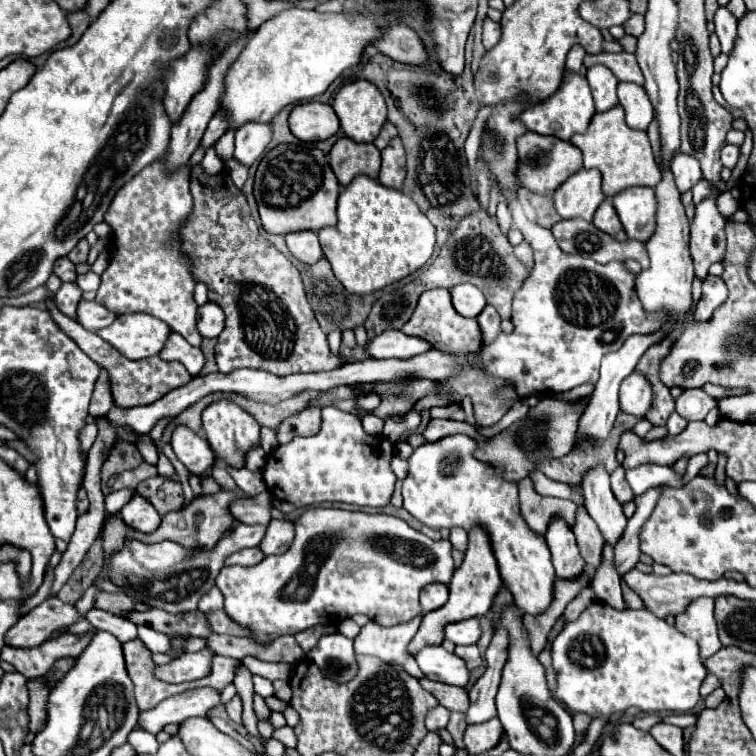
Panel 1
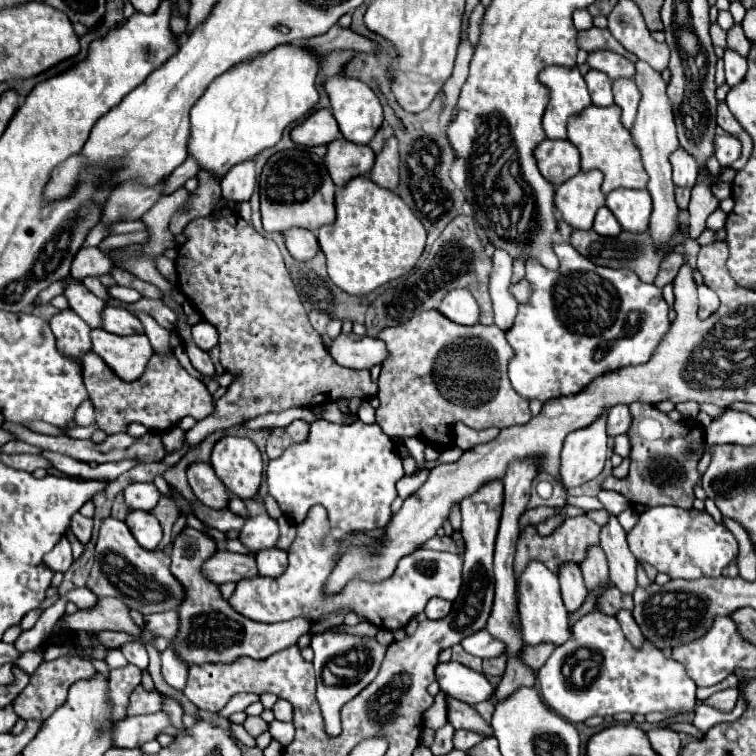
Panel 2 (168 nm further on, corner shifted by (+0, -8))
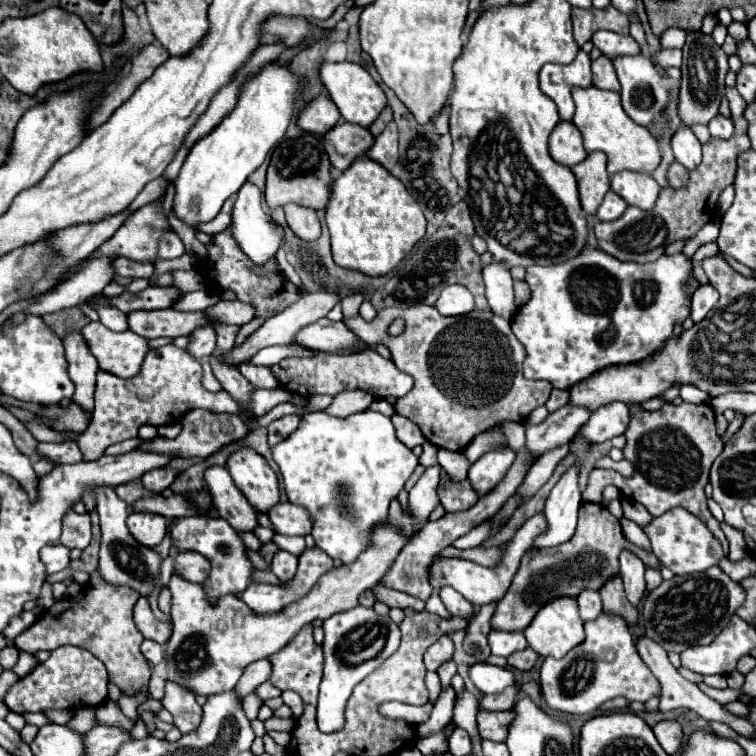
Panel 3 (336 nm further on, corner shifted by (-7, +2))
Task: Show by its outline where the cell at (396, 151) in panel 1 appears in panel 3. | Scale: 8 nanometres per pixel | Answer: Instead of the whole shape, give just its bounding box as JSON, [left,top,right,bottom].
[367,122,397,172]

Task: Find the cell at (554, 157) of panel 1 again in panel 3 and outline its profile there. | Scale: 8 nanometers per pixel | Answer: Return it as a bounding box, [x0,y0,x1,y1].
[549,122,587,166]

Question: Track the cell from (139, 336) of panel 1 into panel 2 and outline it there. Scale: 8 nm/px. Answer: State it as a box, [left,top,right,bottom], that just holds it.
[92,330,154,382]

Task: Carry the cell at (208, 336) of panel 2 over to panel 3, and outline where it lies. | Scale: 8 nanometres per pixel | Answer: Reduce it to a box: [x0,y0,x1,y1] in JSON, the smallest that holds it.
[189,324,215,360]

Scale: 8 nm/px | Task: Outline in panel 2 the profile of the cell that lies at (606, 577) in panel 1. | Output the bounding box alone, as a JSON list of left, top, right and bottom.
[616,610,644,650]

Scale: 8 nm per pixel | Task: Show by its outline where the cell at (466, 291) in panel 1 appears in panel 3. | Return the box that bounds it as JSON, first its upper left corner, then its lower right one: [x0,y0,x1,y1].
[435,284,475,316]

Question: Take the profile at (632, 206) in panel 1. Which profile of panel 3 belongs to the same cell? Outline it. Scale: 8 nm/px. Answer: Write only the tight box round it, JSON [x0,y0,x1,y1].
[611,172,661,210]

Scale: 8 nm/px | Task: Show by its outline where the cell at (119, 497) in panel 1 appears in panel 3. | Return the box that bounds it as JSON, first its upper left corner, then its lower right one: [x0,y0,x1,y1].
[141,468,177,494]

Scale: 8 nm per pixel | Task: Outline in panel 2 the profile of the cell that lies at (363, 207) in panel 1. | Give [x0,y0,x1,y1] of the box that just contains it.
[318,176,426,294]

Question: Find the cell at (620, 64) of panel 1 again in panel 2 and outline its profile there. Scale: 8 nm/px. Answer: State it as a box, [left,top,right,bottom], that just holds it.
[588,50,634,80]

